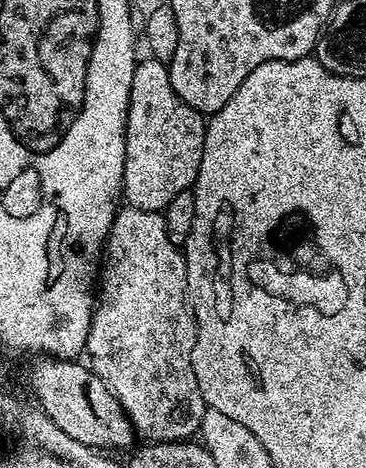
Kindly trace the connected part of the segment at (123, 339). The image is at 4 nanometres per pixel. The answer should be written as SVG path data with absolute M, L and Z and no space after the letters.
M129 207L119 208L118 212L114 214L110 233L106 236L106 248L100 262L100 284L96 289L94 314L90 317L90 330L88 331L84 357L87 357L85 360L88 362L88 368L96 375L100 375L100 379L104 379L104 383L112 391L112 395L116 395L116 399L124 407L128 419L134 424L134 432L139 438L146 437L142 439L150 443L185 441L193 438L199 432L207 403L200 395L200 387L196 383L196 371L192 371L192 347L196 343L197 334L198 327L194 324L194 314L188 304L186 291L186 258L183 250L174 245L172 239L168 239L165 216L161 212L153 213Z

